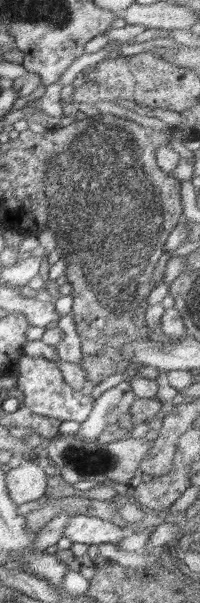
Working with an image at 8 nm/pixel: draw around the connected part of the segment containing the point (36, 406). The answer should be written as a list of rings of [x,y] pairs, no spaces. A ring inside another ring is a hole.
[[[22,355],[16,364],[17,394],[21,402],[32,413],[59,419],[63,421],[77,421],[84,423],[94,407],[94,397],[86,396],[81,391],[76,391],[64,382],[64,378],[58,370],[55,362],[37,358],[29,355]]]

